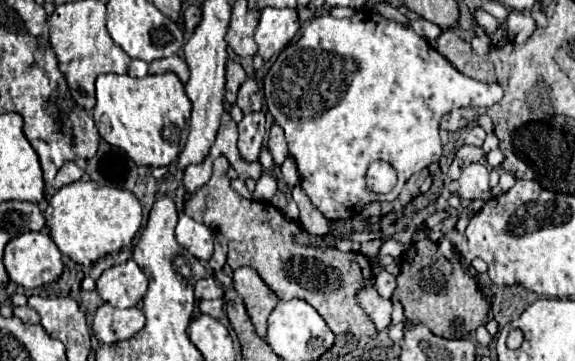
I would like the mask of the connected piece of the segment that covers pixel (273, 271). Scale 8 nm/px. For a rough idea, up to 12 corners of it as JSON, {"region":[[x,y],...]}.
{"region":[[226,157],[184,213],[228,239],[278,299],[328,327],[378,333],[358,305],[370,261],[302,247],[298,225],[230,187]]}

